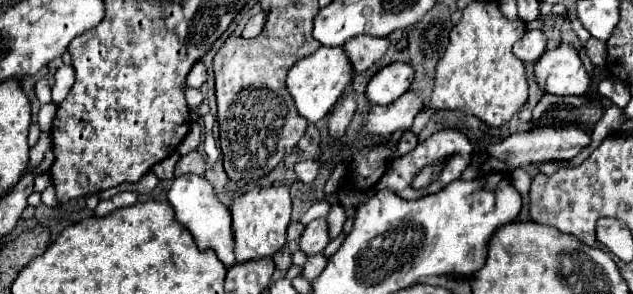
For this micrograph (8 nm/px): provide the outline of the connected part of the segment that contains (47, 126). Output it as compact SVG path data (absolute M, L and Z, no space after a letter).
M49 102L49 104L43 104L41 106L41 112L39 112L39 126L43 132L49 132L51 130L51 122L55 118L55 112L57 112L57 104L55 102Z

